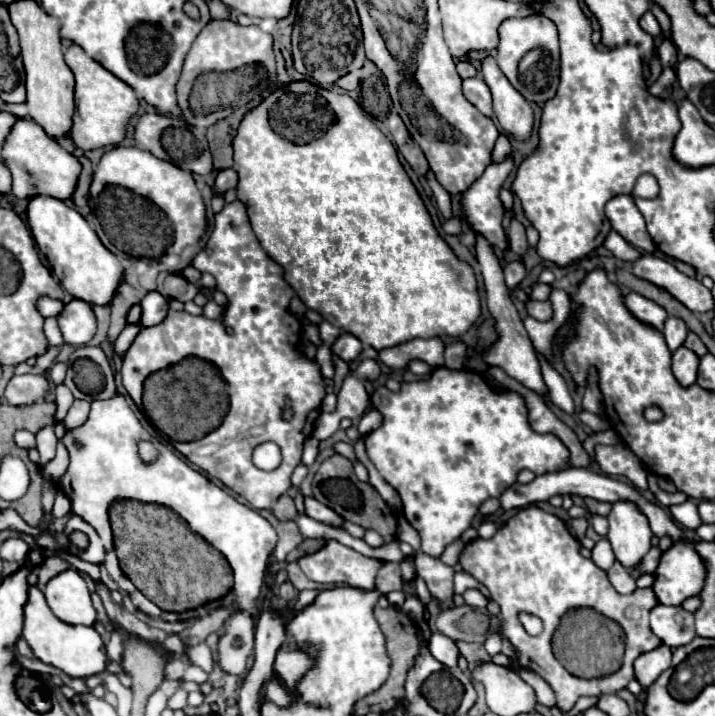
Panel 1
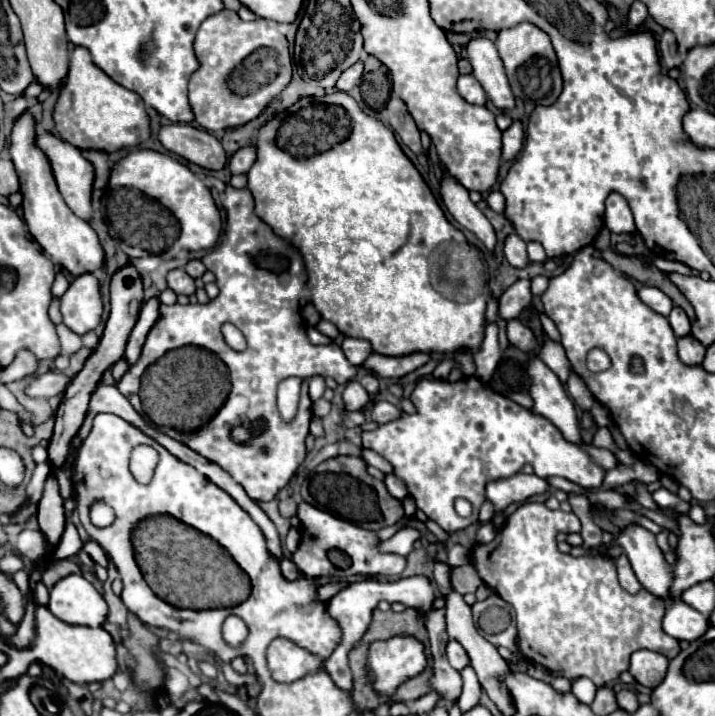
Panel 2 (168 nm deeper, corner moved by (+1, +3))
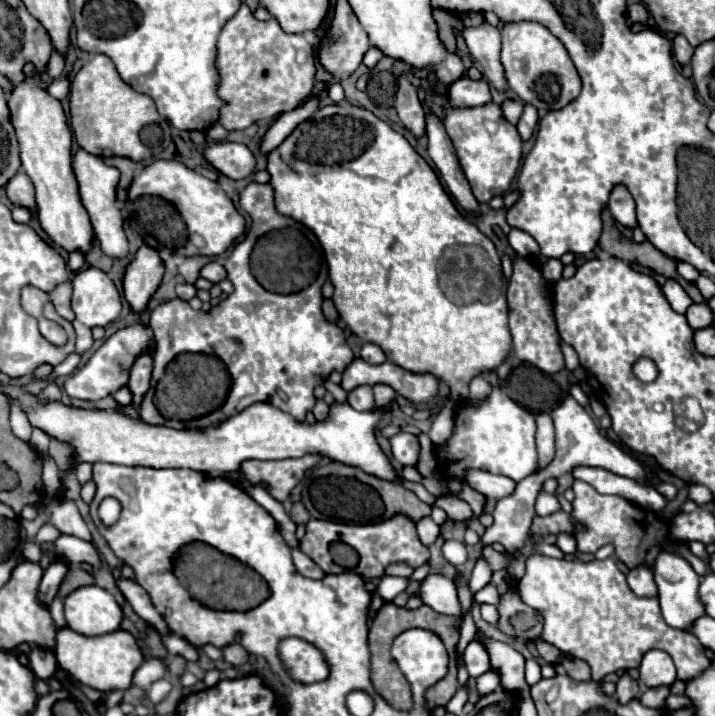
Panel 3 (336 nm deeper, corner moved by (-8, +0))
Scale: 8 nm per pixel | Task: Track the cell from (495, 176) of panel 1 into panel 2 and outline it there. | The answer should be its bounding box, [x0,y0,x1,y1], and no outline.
[502,121,524,161]

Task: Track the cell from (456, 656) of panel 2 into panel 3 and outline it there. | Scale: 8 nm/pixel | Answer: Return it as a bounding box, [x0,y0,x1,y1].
[463,640,491,678]

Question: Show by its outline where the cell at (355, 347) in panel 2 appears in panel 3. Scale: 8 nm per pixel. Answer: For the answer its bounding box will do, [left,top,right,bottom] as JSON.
[361,344,387,364]

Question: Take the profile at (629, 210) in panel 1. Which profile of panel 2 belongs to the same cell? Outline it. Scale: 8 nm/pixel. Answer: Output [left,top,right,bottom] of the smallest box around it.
[604,193,634,233]

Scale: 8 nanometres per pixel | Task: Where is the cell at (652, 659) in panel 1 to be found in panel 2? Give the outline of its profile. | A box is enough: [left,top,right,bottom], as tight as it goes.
[630,649,668,687]

